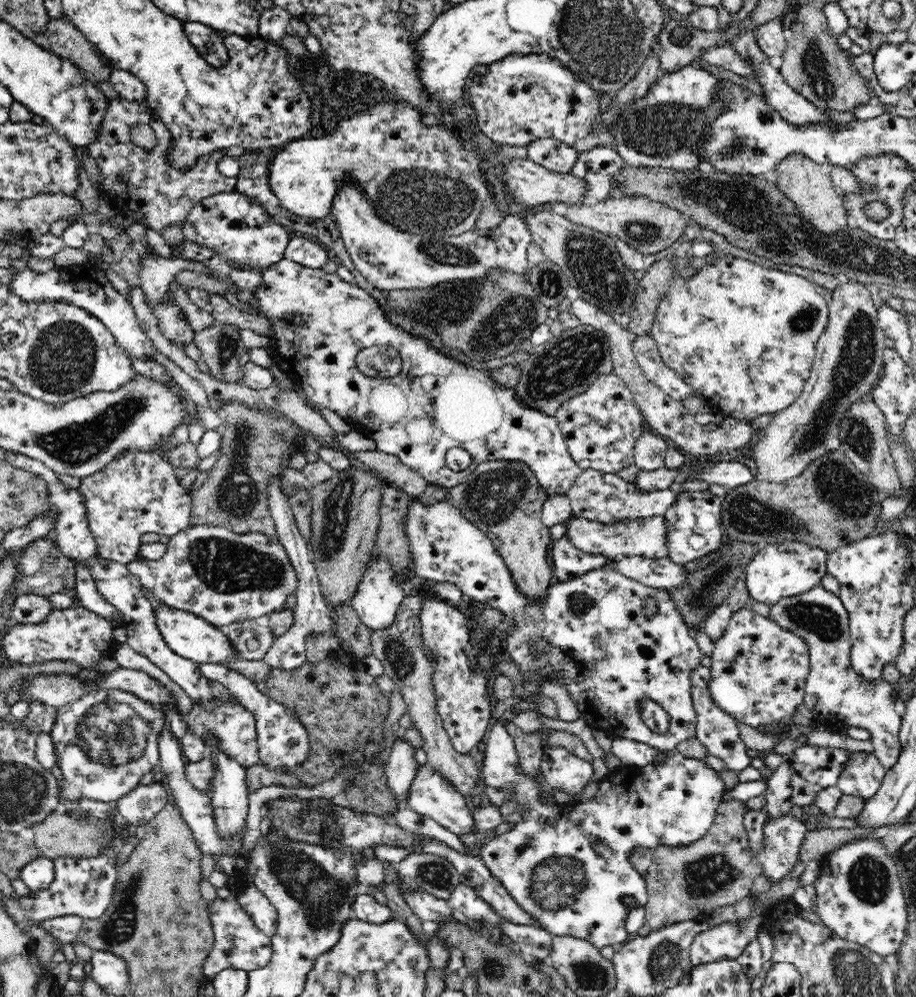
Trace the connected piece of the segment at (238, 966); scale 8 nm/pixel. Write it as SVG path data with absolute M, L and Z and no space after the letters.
M218 897L214 902L209 903L208 909L213 926L213 933L215 934L215 941L209 955L203 962L202 970L204 976L206 976L209 981L214 980L215 974L218 974L218 972L225 968L250 972L251 970L256 970L269 964L271 959L271 937L256 928L254 921L251 920L246 910L242 909L242 905L238 904L238 901L235 901L232 897L228 899Z

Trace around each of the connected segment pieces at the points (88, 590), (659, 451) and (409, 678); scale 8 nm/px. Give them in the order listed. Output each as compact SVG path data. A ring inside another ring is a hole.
M75 563L75 574L75 590L73 593L77 595L81 605L106 619L118 620L114 624L119 627L122 618L121 612L98 592L96 581L94 581L90 569L86 569L86 565Z
M651 430L642 432L634 442L634 464L641 471L658 470L665 466L668 450L668 443L662 436Z
M414 590L410 595L406 595L398 609L394 622L385 629L373 630L371 633L371 645L373 657L383 664L384 677L394 681L398 691L404 696L407 711L412 716L413 727L422 736L423 750L428 756L428 763L449 781L461 796L466 797L470 791L474 790L480 782L482 759L464 756L454 749L449 735L446 734L442 718L436 710L434 687L431 684L431 672L434 671L434 661L426 656L426 651L422 646L422 637L419 636L418 614L422 608L422 601L425 595Z

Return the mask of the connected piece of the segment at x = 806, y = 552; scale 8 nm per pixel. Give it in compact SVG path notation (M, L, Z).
M800 541L771 544L760 548L746 565L745 585L755 602L774 606L780 598L790 598L821 584L827 572L829 552Z

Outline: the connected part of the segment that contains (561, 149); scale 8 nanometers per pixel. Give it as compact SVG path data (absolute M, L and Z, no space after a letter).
M541 138L527 146L530 160L558 173L570 173L579 153L572 146L555 138Z

